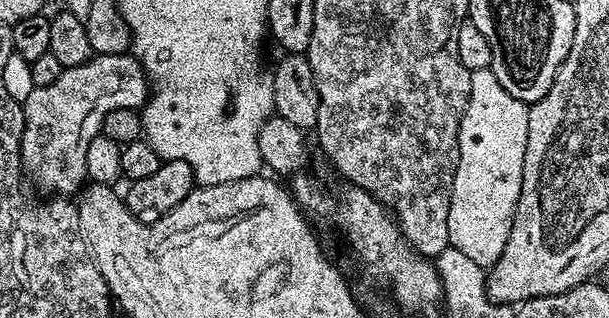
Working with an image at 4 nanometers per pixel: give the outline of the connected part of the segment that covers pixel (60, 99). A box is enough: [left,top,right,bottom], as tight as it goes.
[22,52,148,196]

